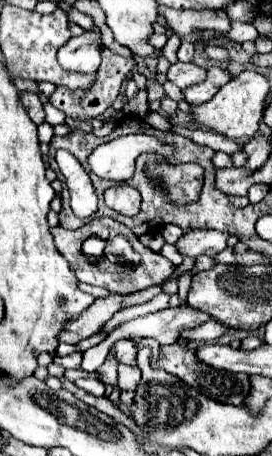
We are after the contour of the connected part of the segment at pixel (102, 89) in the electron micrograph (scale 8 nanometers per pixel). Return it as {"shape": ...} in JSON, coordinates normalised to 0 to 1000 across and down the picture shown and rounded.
{"shape":[[[379,105],[379,136],[371,136],[371,149],[364,149],[364,162],[357,162],[357,175],[349,184],[327,193],[327,197],[246,197],[246,193],[210,193],[188,211],[180,211],[180,224],[217,237],[224,246],[239,246],[239,254],[268,259],[268,263],[335,263],[335,259],[364,259],[408,228],[415,219],[430,215],[438,206],[438,193],[445,193],[445,180],[452,171],[467,171],[467,162],[482,162],[496,136],[489,127],[452,127],[393,105]]]}

